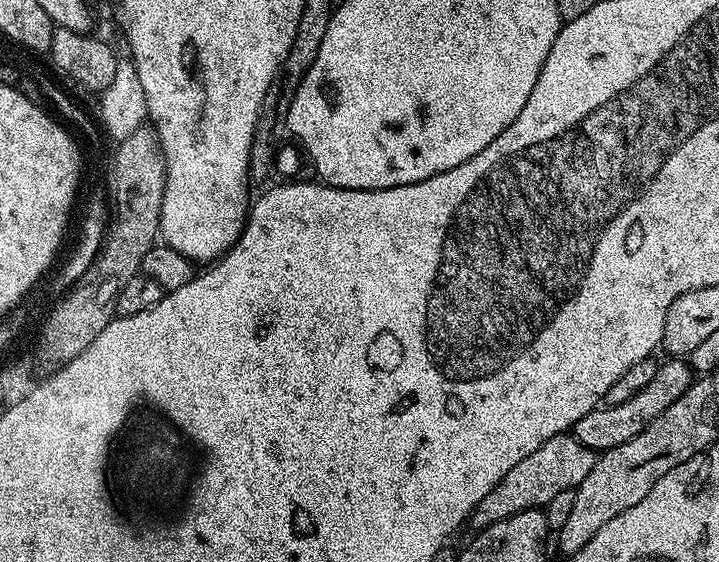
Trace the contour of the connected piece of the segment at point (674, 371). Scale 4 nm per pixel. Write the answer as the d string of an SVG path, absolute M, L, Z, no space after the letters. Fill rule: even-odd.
M665 359L660 365L658 374L654 374L654 378L644 389L638 390L634 398L621 402L619 406L609 404L598 406L590 410L590 414L578 418L578 422L574 425L576 440L597 454L610 450L614 446L622 446L622 442L630 442L630 438L642 434L642 430L646 430L646 426L650 426L650 422L654 422L654 418L658 418L658 414L662 414L666 406L678 402L678 398L686 394L686 390L693 382L694 369L687 359Z

